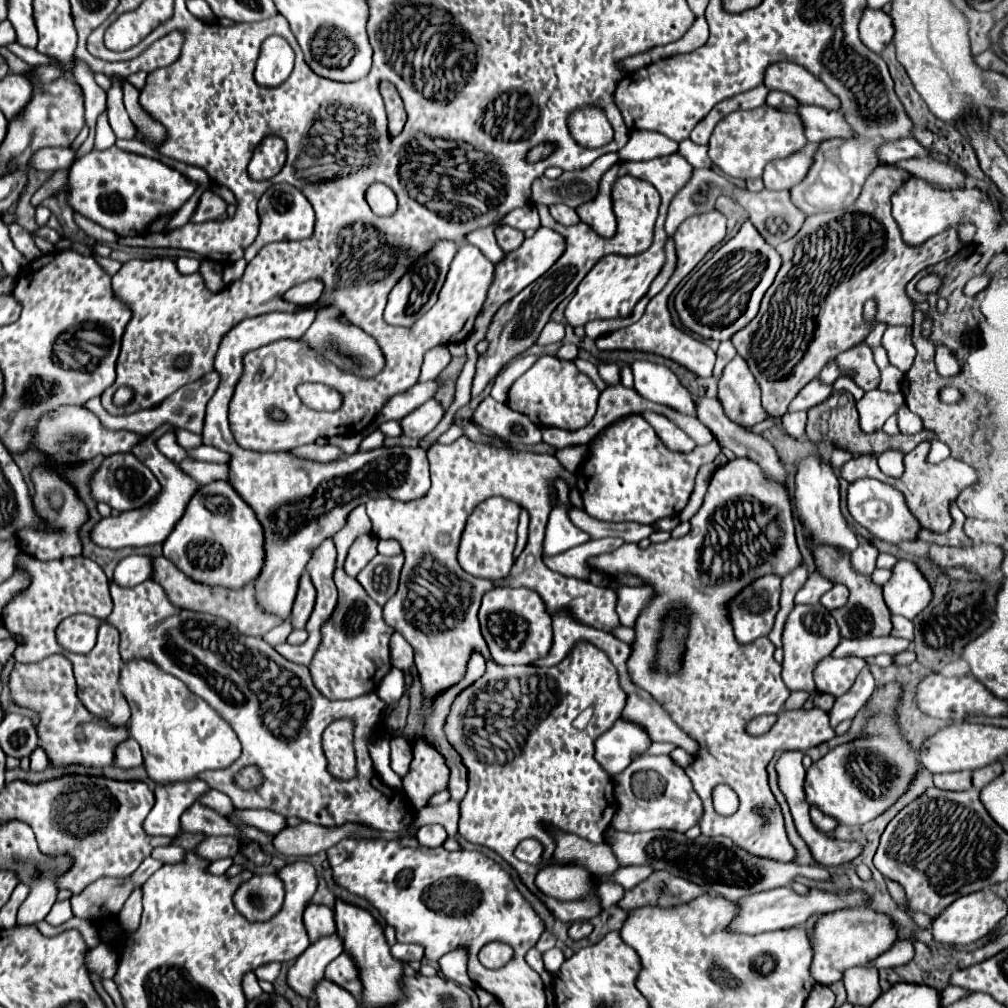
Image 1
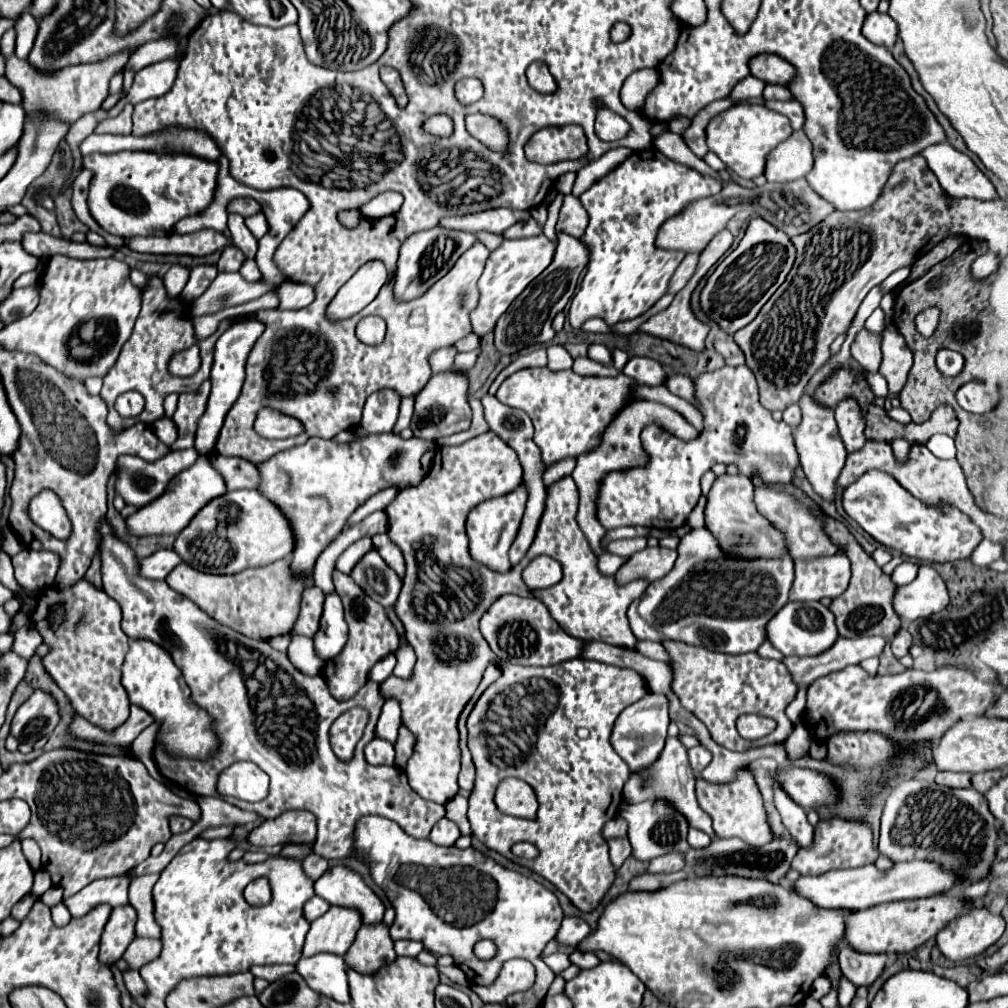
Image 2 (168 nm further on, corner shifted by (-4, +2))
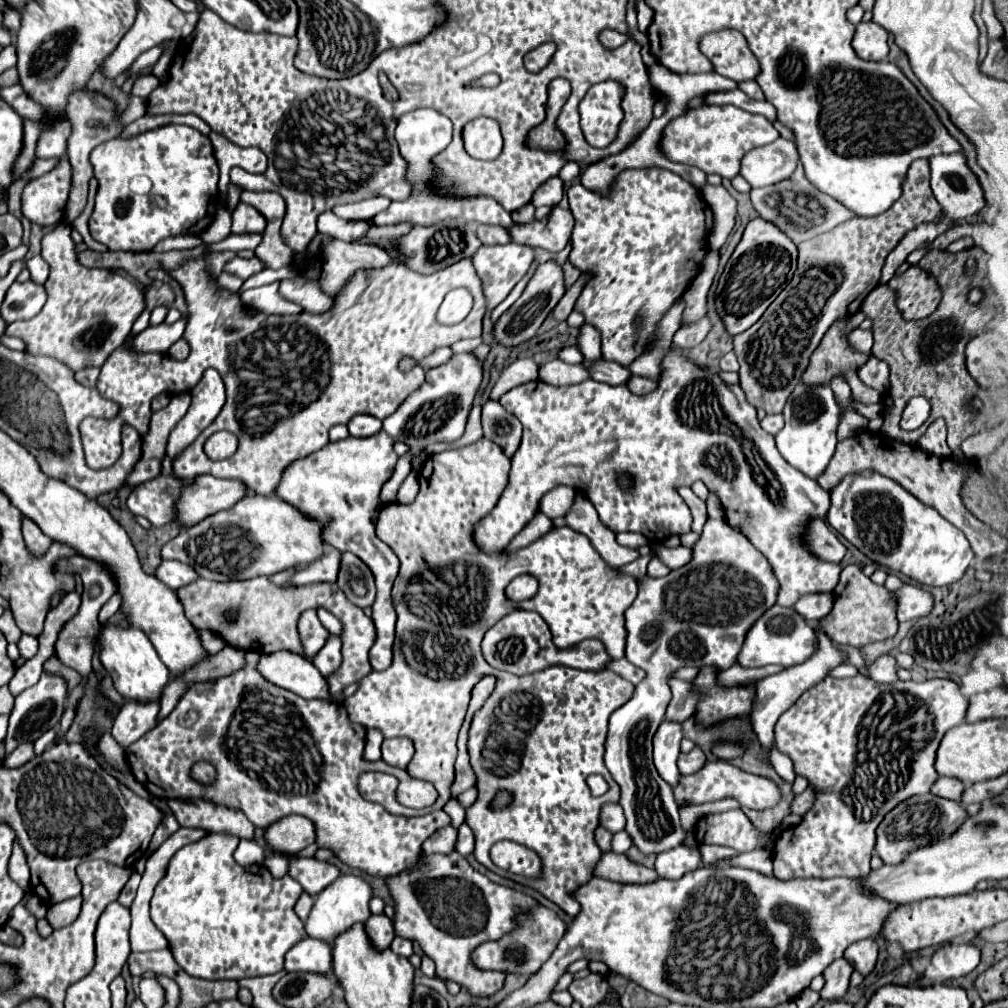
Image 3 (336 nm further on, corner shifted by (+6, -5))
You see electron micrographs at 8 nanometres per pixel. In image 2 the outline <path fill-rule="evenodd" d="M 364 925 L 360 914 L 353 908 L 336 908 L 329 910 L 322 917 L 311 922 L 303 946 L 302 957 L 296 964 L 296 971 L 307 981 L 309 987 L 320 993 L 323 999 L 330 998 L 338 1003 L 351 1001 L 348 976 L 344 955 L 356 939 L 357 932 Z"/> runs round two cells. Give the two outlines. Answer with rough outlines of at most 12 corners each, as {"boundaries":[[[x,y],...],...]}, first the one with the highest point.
{"boundaries":[[[329,906],[311,922],[302,956],[344,955],[363,925]],[[342,955],[302,956],[296,971],[323,999],[350,1003]]]}

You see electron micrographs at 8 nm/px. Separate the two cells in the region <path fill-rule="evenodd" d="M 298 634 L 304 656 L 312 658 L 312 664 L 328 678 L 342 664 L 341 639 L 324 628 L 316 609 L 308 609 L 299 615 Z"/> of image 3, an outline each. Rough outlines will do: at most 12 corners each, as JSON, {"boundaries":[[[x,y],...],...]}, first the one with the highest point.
{"boundaries":[[[316,609],[299,615],[298,634],[304,656],[313,658],[329,633]],[[329,633],[312,664],[328,678],[342,664],[341,639]]]}

